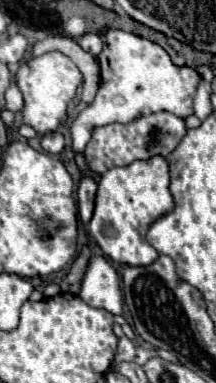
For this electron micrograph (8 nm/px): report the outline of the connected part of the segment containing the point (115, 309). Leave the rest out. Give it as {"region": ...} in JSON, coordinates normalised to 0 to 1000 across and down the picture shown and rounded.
{"region":[[[477,668],[421,674],[366,773],[431,804],[477,804],[514,820],[569,815],[569,768],[551,747],[551,721]]]}

